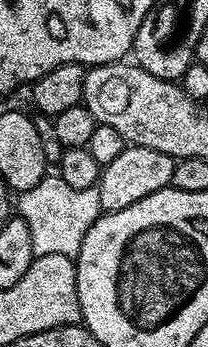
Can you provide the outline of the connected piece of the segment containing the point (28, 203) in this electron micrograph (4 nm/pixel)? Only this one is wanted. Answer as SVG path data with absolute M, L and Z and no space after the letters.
M49 173L33 189L22 192L17 199L18 218L29 225L29 237L33 237L33 253L36 257L49 253L61 253L72 257L79 254L85 233L98 221L99 188L72 189L58 173Z

